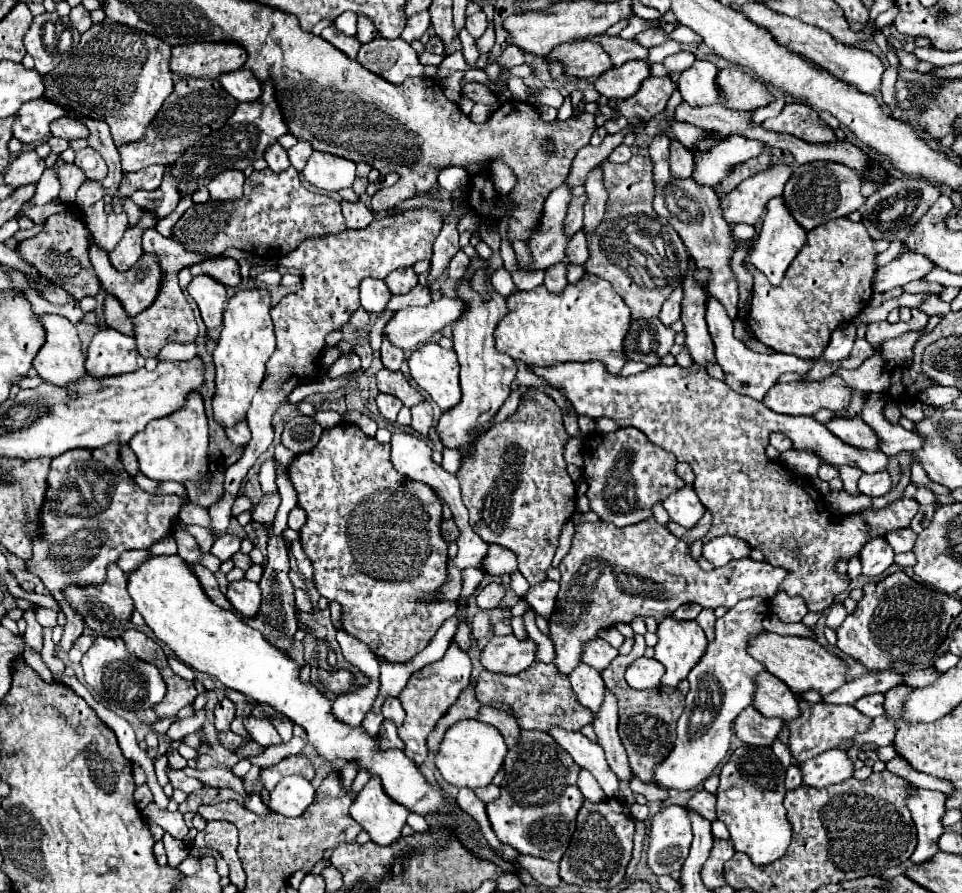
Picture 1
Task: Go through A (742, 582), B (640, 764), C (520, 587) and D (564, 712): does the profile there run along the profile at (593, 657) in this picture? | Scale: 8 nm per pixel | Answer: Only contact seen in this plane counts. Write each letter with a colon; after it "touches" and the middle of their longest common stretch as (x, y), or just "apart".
A: touches (583, 646)
B: touches (609, 662)
C: apart
D: apart

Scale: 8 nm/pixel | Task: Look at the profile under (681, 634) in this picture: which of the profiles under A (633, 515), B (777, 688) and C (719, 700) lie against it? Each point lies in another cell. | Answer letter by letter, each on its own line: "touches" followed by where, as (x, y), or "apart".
A: apart
B: apart
C: touches (698, 661)

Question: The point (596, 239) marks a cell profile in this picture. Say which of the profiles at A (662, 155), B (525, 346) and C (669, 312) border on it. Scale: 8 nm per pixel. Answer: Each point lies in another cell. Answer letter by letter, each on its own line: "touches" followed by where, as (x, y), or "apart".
A: touches (660, 215)
B: touches (614, 290)
C: touches (667, 298)

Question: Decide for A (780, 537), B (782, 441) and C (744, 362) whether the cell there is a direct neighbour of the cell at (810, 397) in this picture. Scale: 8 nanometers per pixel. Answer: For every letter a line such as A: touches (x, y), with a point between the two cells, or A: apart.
A: touches (784, 413)
B: apart
C: touches (768, 391)

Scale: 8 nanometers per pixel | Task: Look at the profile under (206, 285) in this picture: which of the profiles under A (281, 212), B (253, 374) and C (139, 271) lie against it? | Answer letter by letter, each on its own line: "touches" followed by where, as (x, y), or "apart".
A: apart
B: touches (223, 310)
C: apart

